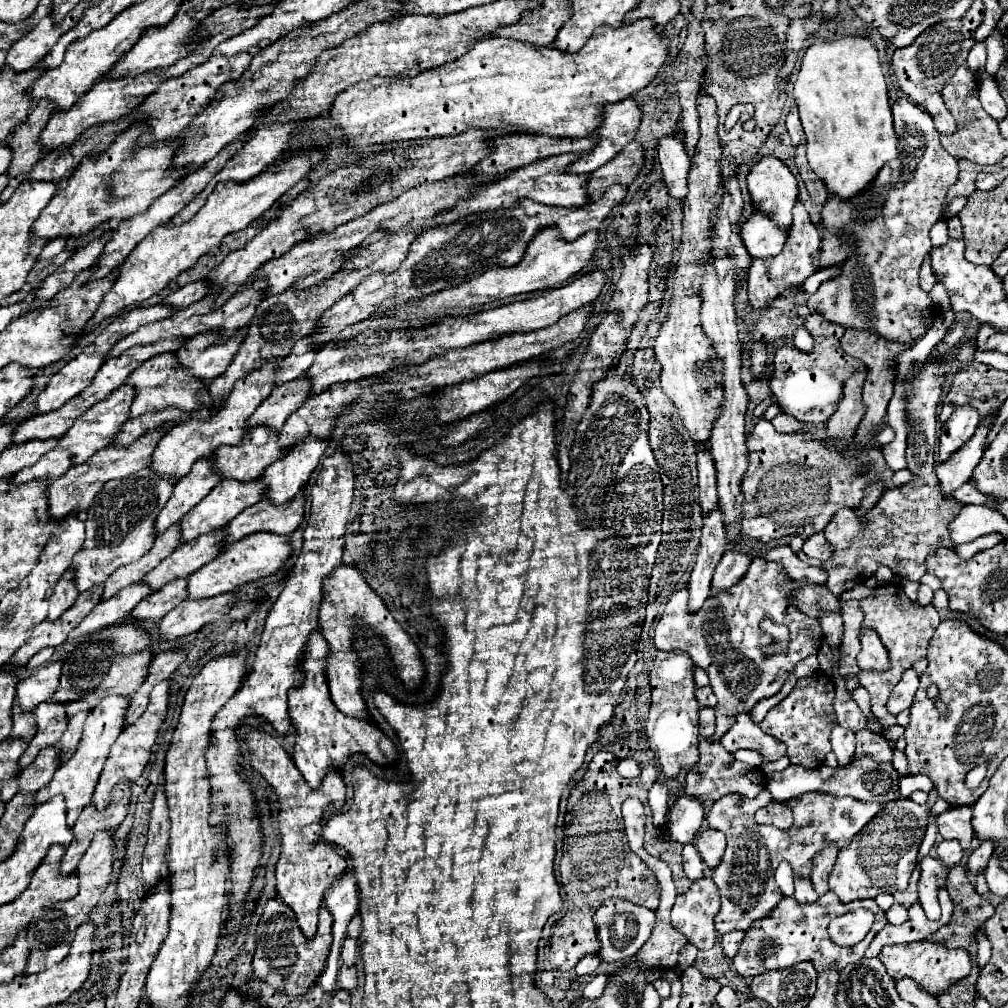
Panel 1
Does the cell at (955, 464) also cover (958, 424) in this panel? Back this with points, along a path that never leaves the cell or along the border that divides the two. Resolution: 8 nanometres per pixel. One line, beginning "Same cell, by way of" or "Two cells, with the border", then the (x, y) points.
Two cells, with the border (942, 462), (946, 461), (954, 451), (961, 449), (962, 445), (965, 445), (974, 436), (978, 425), (982, 422)

